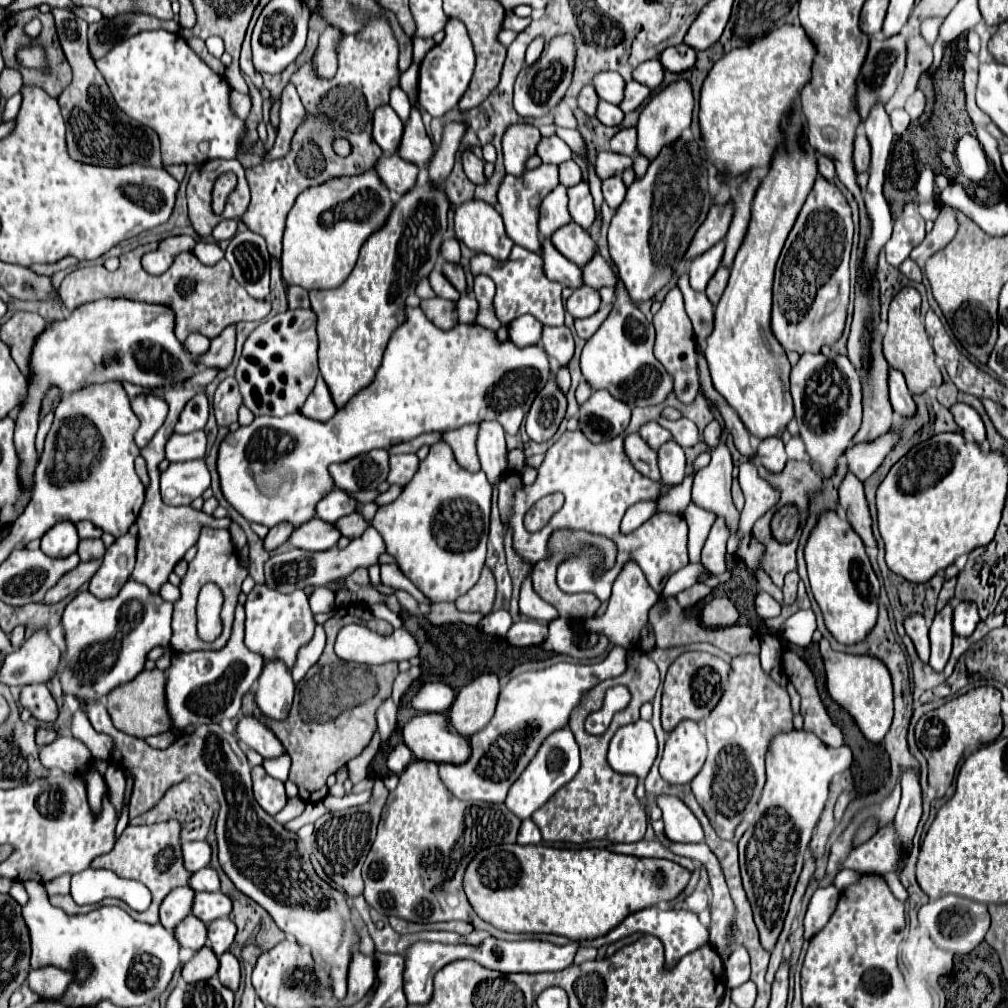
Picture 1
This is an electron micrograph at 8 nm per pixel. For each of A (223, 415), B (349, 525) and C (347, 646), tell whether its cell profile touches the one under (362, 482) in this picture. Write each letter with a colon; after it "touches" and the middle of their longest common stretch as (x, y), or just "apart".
A: apart
B: apart
C: apart

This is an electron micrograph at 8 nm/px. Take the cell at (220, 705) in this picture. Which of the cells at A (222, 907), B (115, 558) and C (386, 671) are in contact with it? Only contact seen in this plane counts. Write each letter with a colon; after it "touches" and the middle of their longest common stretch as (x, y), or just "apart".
A: apart
B: apart
C: touches (242, 700)

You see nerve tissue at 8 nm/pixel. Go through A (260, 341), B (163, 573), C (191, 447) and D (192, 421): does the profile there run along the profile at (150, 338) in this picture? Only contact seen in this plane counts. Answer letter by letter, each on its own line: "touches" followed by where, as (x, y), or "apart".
A: apart
B: touches (171, 387)
C: apart
D: apart

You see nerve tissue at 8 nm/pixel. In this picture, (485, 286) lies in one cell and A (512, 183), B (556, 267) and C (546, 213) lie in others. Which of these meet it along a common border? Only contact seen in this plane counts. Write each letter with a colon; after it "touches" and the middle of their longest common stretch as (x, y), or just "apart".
A: apart
B: apart
C: apart

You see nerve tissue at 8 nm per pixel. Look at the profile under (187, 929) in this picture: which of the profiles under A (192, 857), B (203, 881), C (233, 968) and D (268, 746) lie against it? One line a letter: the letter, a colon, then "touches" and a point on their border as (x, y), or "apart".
A: apart
B: apart
C: apart
D: apart

